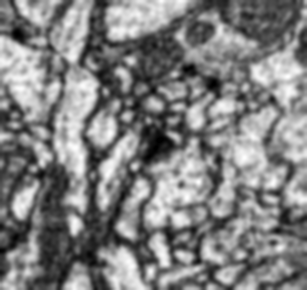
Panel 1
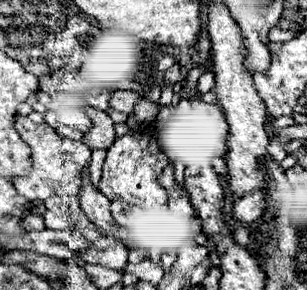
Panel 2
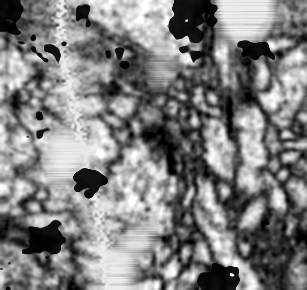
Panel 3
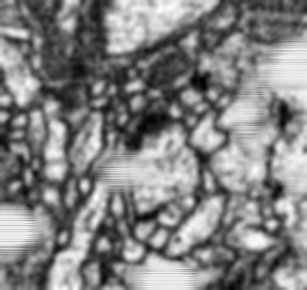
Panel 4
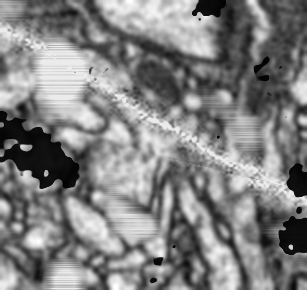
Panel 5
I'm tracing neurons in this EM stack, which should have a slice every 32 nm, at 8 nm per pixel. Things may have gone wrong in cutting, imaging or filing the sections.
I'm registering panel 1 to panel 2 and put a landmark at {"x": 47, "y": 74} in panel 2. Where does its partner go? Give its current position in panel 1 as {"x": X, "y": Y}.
{"x": 241, "y": 64}

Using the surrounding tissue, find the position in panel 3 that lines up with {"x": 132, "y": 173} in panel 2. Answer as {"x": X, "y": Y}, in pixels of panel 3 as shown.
{"x": 140, "y": 194}

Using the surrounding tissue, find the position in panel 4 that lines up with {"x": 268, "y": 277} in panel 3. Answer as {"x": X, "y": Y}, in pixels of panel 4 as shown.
{"x": 41, "y": 267}

